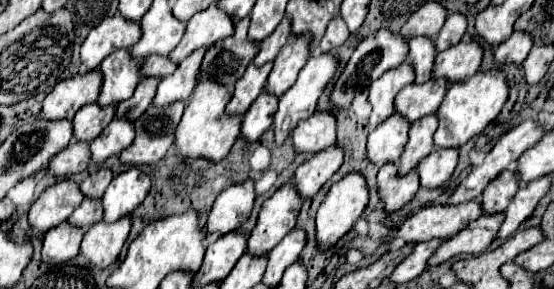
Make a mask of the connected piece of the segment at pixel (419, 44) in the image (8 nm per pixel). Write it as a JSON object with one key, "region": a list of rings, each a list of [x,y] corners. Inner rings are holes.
{"region":[[[413,38],[409,42],[409,64],[415,70],[415,84],[423,84],[431,78],[433,72],[433,60],[437,52],[433,46],[433,40],[429,38]]]}

